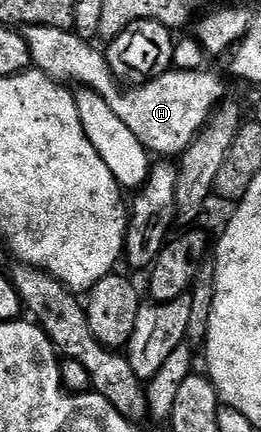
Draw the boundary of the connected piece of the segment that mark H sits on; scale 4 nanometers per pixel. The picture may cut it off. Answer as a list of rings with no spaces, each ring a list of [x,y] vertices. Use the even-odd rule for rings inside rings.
[[[33,25],[26,30],[25,40],[31,52],[31,64],[38,72],[60,83],[92,89],[101,95],[101,99],[113,107],[117,119],[121,119],[121,123],[125,123],[125,127],[129,127],[129,131],[141,139],[147,152],[152,155],[160,153],[158,156],[163,159],[175,159],[183,154],[203,130],[216,105],[225,97],[222,83],[208,71],[197,69],[174,68],[141,85],[121,87],[106,56],[100,50],[98,53],[92,42],[83,41],[70,29]]]

